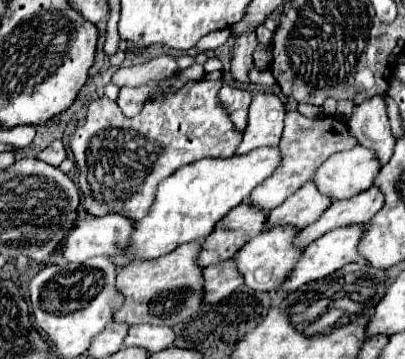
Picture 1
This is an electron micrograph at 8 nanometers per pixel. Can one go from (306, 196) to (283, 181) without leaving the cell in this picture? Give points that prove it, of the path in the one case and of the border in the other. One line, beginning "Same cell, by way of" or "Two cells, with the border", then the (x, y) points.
Two cells, with the border (266, 213), (280, 206), (288, 196), (294, 194), (306, 182), (311, 181)

